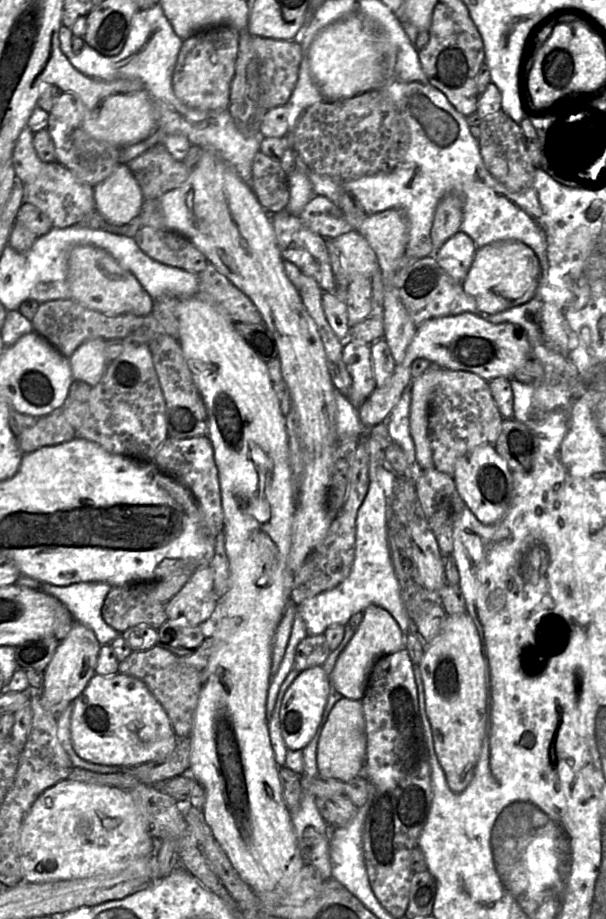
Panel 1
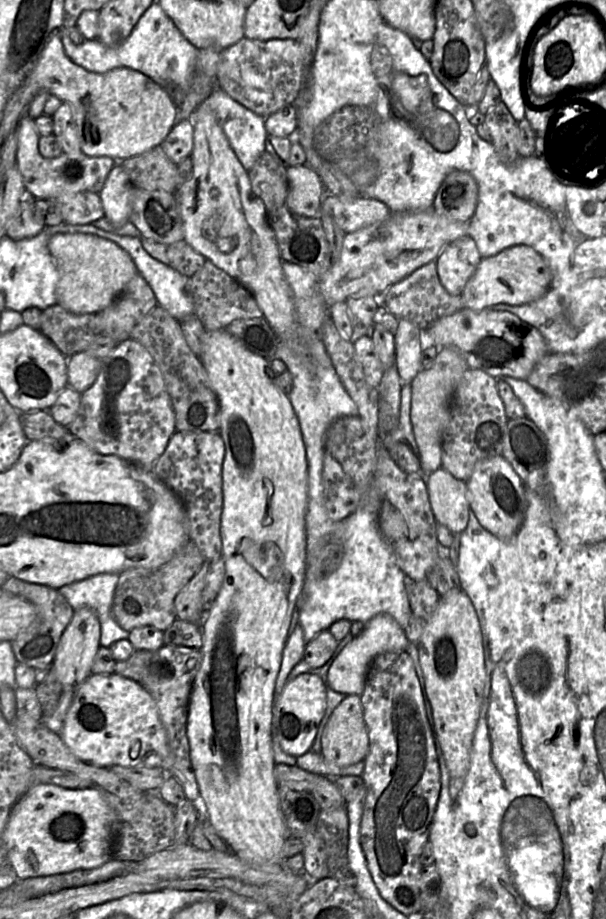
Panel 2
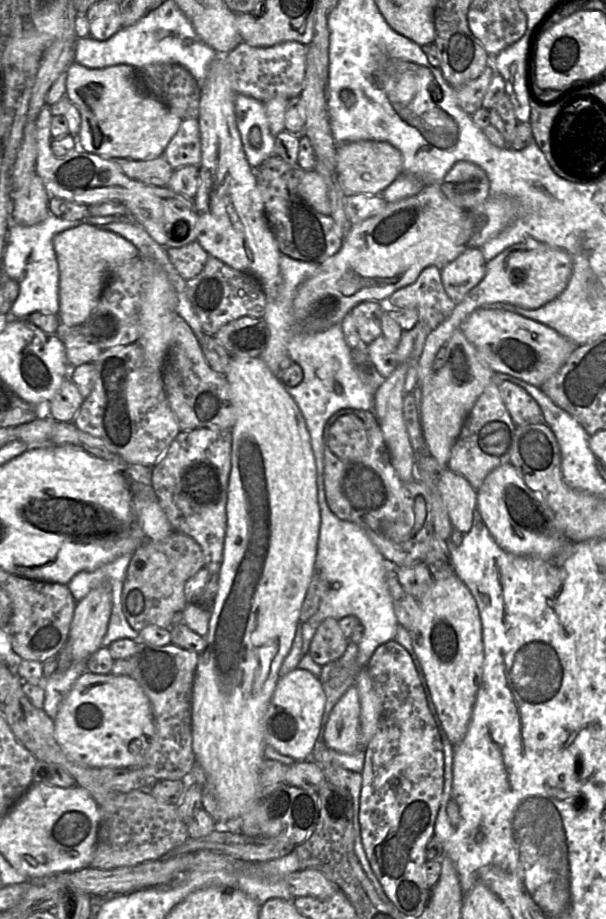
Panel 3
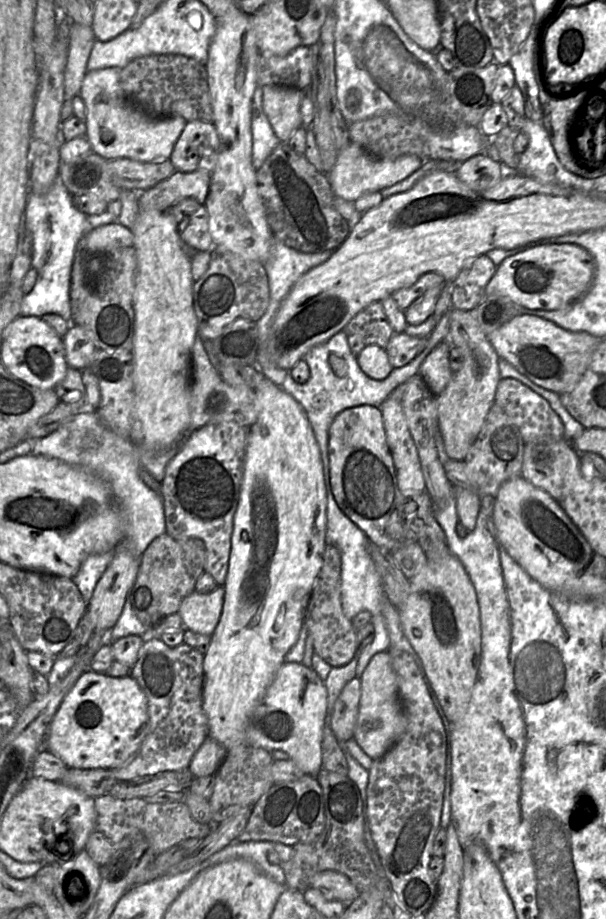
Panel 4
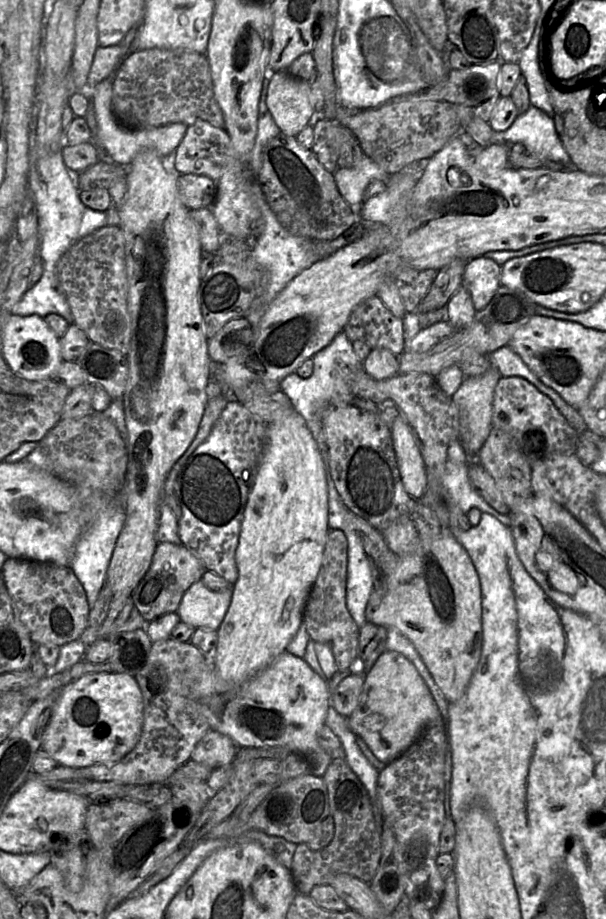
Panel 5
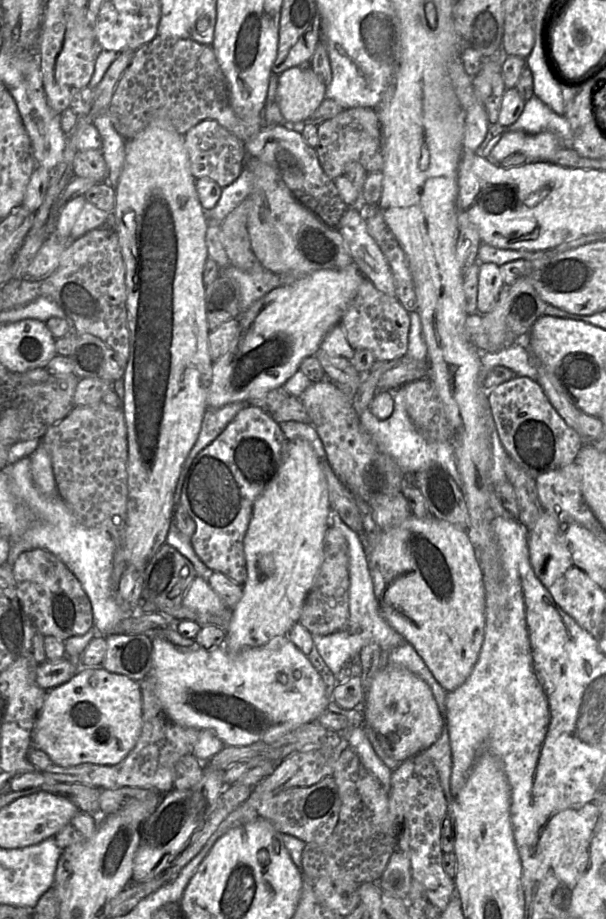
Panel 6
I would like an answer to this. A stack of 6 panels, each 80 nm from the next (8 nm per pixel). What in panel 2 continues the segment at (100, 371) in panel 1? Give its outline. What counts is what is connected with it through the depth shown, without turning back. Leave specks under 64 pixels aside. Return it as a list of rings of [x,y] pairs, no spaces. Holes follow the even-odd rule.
[[[82,351],[67,358],[68,384],[80,394],[95,382],[101,367],[101,360]]]

